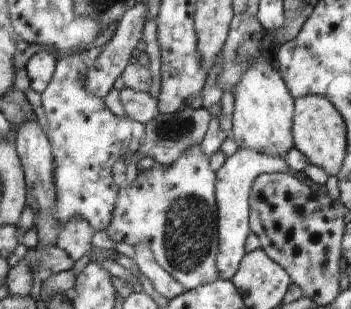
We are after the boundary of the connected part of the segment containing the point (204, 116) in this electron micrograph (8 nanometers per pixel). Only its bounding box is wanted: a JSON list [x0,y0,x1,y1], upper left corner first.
[137,107,210,166]

